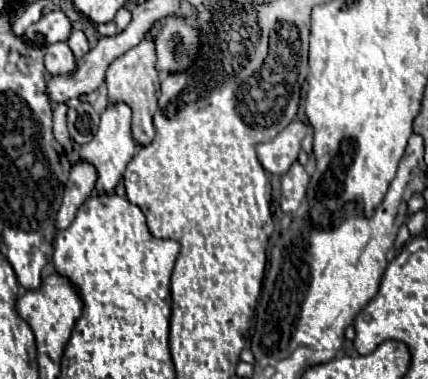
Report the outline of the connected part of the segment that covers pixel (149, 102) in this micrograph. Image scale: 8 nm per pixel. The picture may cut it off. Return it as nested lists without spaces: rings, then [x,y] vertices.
[[[144,38],[138,46],[130,48],[126,54],[116,58],[106,72],[108,100],[110,102],[126,102],[132,108],[132,134],[138,144],[150,144],[154,138],[152,114],[158,110],[158,94],[160,94],[160,78],[156,70],[156,52],[154,40]]]

